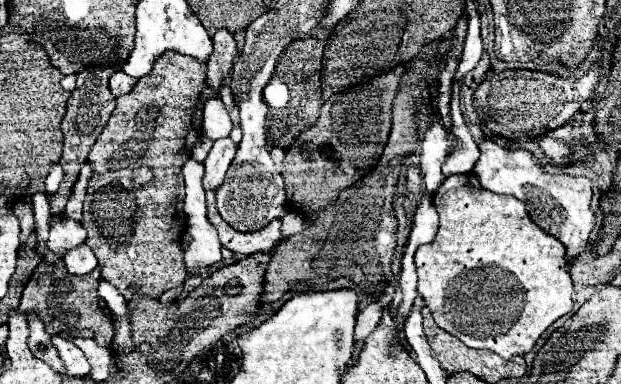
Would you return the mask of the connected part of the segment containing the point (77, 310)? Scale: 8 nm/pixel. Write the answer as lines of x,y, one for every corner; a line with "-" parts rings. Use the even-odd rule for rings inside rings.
41,262
35,268
29,284
25,286
23,298
27,294
27,302
37,302
37,308
45,320
45,330
49,334
89,328
95,332
95,342
99,346
109,348
115,332
113,332
113,322
111,322
111,310
105,304
105,300
99,298
99,294
97,294
97,284
101,280
103,280
103,276
101,276
99,268
95,268
93,274
87,274
87,276
73,276
65,270
63,262
57,262
55,266

